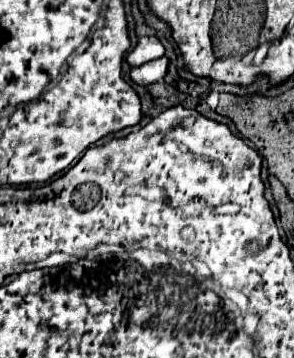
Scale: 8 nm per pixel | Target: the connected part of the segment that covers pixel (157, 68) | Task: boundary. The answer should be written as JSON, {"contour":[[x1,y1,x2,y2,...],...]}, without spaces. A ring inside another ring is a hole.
{"contour":[[162,56,158,60,150,60,150,62,146,62,146,64,138,66,138,68,132,68,130,78,140,86,150,86,150,84,164,78,166,68,168,68,168,58]]}

